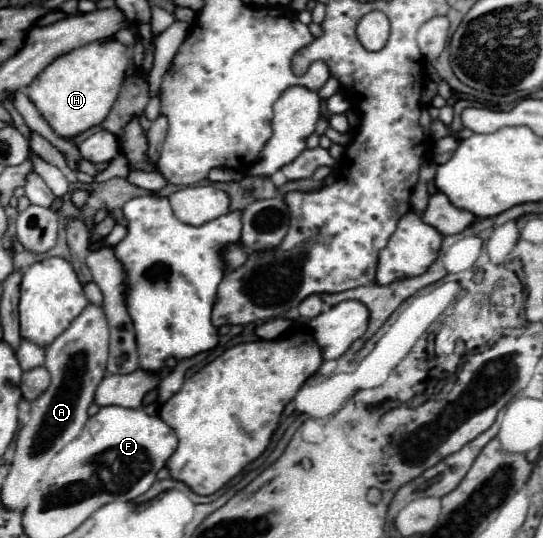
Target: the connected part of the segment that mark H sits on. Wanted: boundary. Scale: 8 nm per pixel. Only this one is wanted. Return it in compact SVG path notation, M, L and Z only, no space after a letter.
M116 39L94 41L56 57L30 85L28 97L58 137L70 139L106 119L128 69L128 51Z

